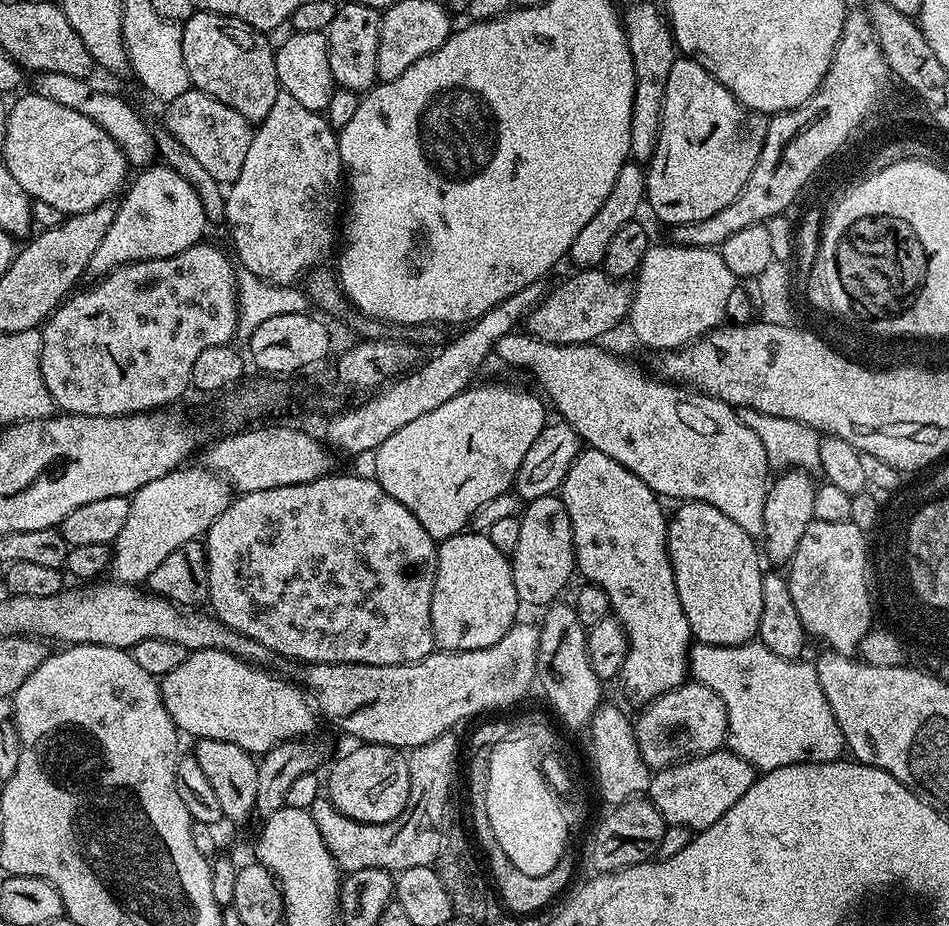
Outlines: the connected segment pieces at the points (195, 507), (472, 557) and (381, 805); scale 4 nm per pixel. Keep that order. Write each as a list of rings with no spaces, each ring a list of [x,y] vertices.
[[[181,466],[154,482],[146,482],[130,497],[130,515],[122,534],[110,548],[111,579],[121,584],[143,585],[162,562],[186,542],[203,537],[208,528],[234,499],[233,489],[223,476],[203,466]]]
[[[465,530],[448,540],[439,541],[432,595],[432,639],[437,649],[465,652],[494,646],[517,623],[516,611],[521,611],[521,608],[520,599],[514,590],[511,559],[499,552],[487,534]]]
[[[361,743],[360,748],[348,752],[326,776],[326,796],[343,816],[349,816],[359,824],[385,824],[406,806],[410,794],[408,758],[401,749],[385,744]]]

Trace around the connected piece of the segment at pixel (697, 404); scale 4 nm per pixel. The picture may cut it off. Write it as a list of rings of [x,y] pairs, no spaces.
[[[513,330],[498,338],[494,352],[516,368],[529,368],[536,375],[537,382],[544,384],[543,395],[550,404],[552,399],[553,406],[560,411],[559,419],[571,426],[585,445],[614,458],[614,462],[626,466],[626,470],[642,478],[642,482],[646,482],[646,486],[650,486],[657,496],[673,496],[676,502],[700,500],[722,510],[722,514],[726,514],[730,522],[738,522],[746,534],[754,538],[763,537],[770,465],[762,438],[758,438],[750,426],[742,423],[739,411],[704,392],[661,380],[647,371],[644,373],[638,365],[600,346],[596,342],[546,344],[529,336],[527,331]]]

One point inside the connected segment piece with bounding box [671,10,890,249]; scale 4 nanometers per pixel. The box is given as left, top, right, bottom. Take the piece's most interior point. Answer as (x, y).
(798, 142)

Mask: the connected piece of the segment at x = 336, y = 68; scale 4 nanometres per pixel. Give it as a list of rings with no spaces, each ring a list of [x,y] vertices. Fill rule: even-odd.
[[[359,2],[341,3],[336,9],[330,26],[326,29],[328,53],[330,54],[330,74],[336,88],[345,88],[363,94],[377,83],[378,34],[381,13]]]

